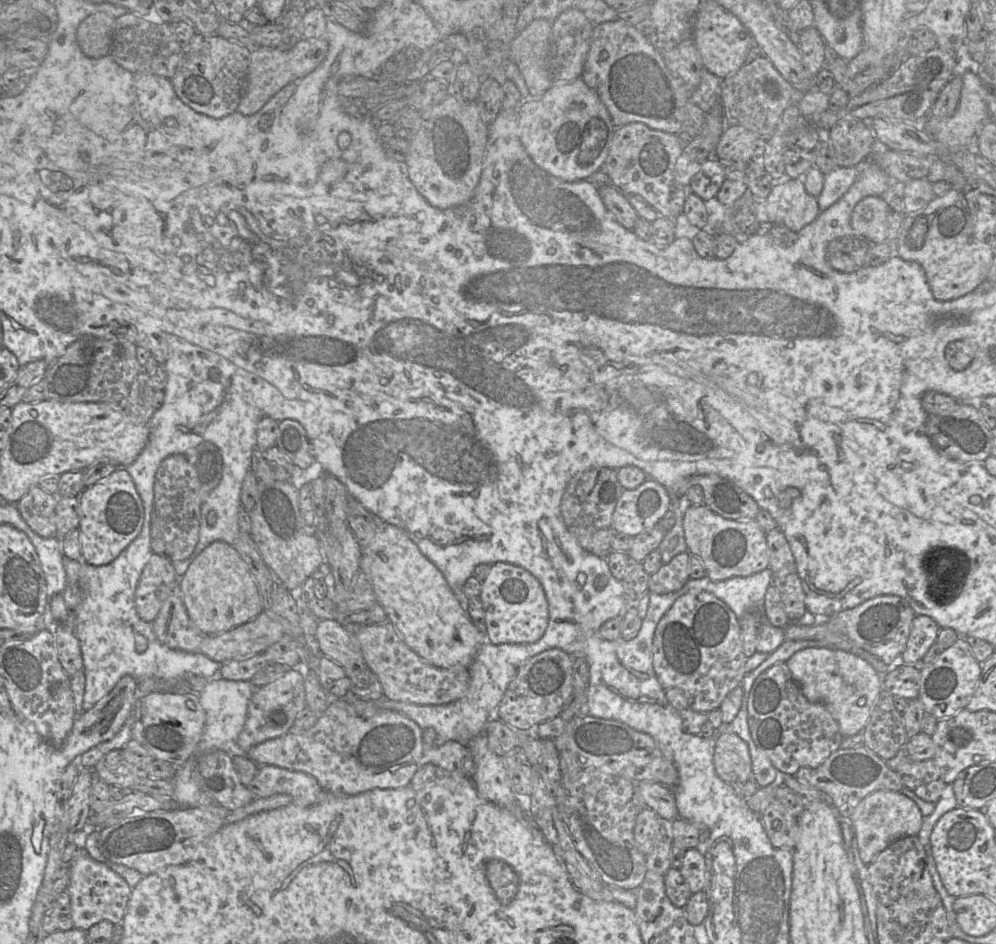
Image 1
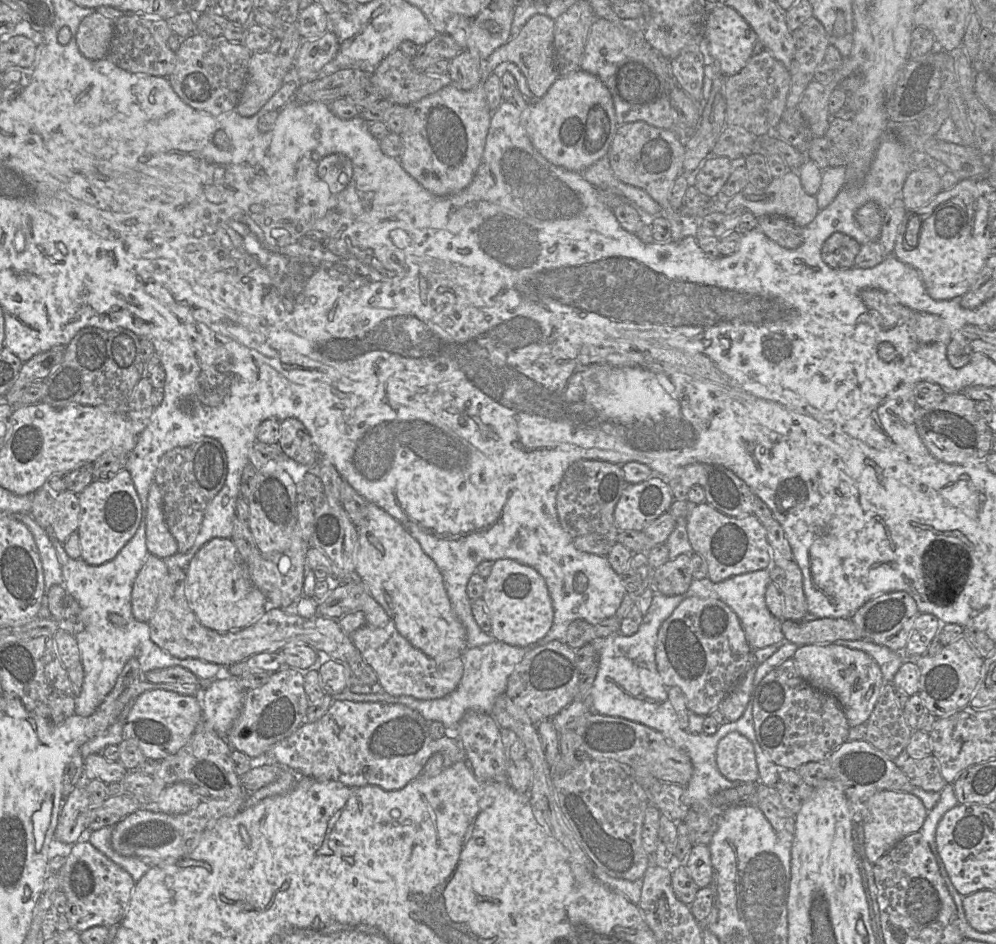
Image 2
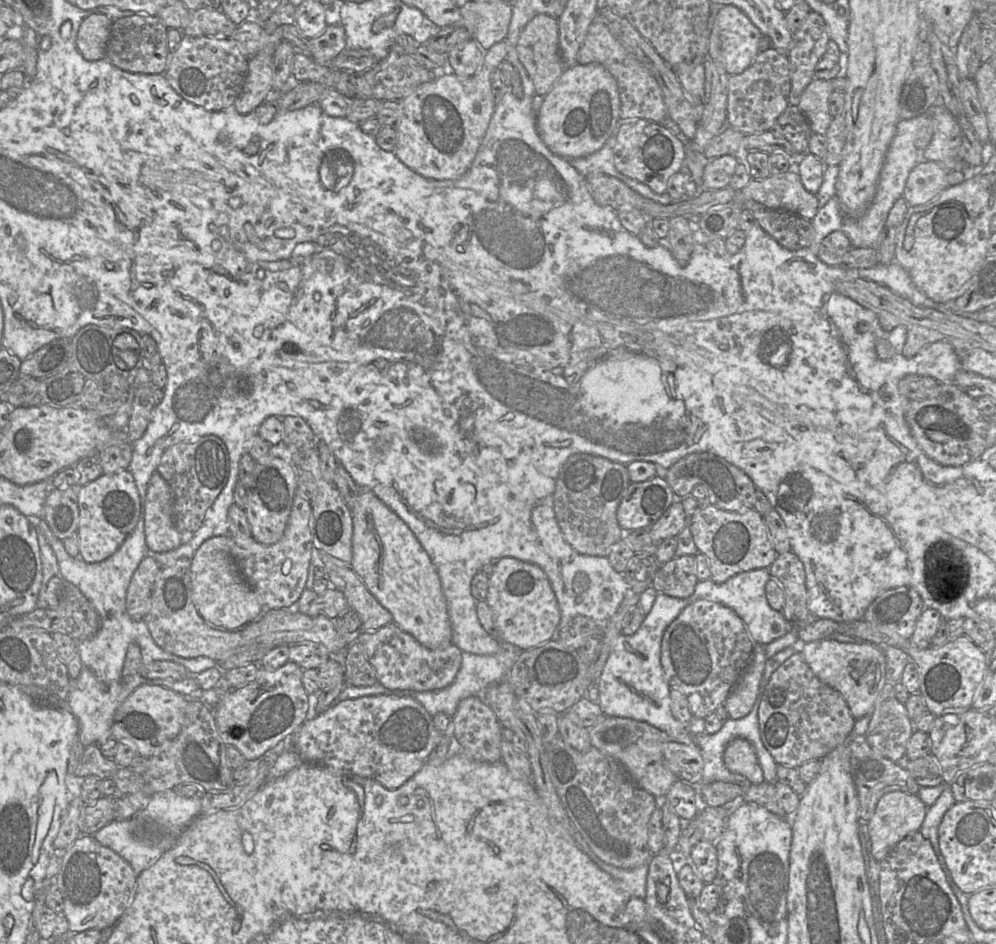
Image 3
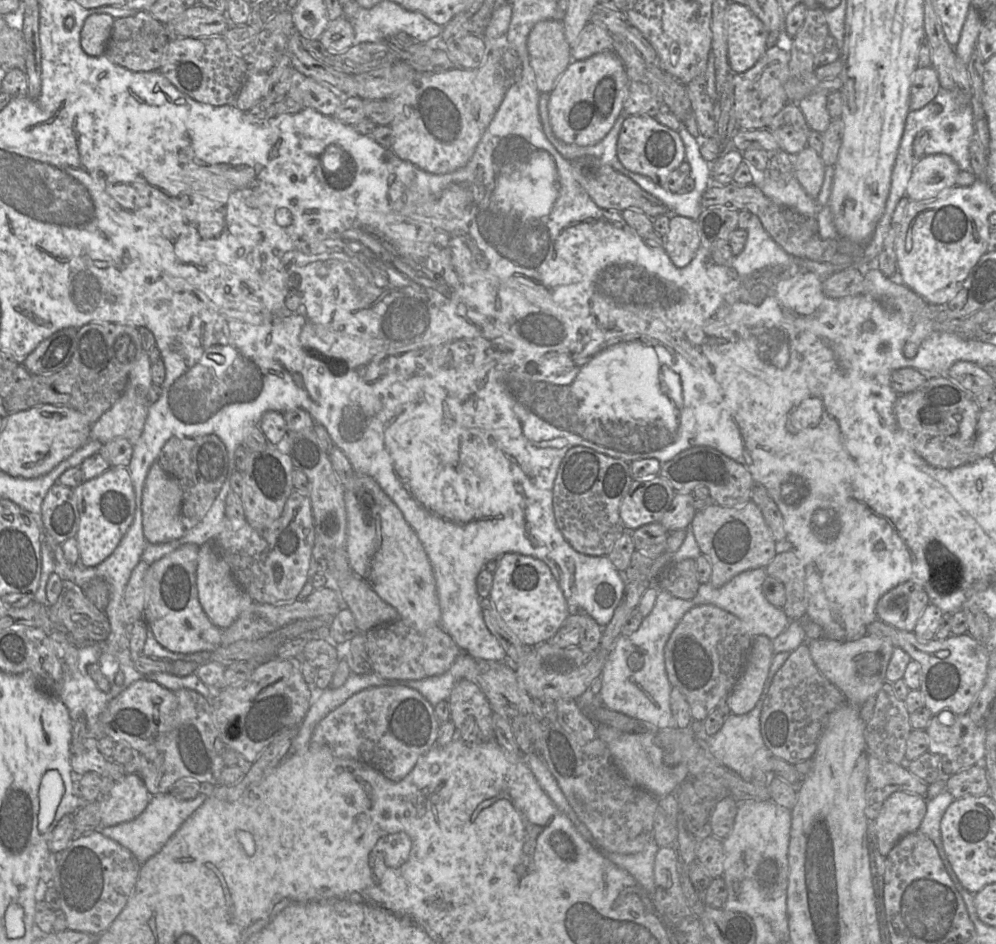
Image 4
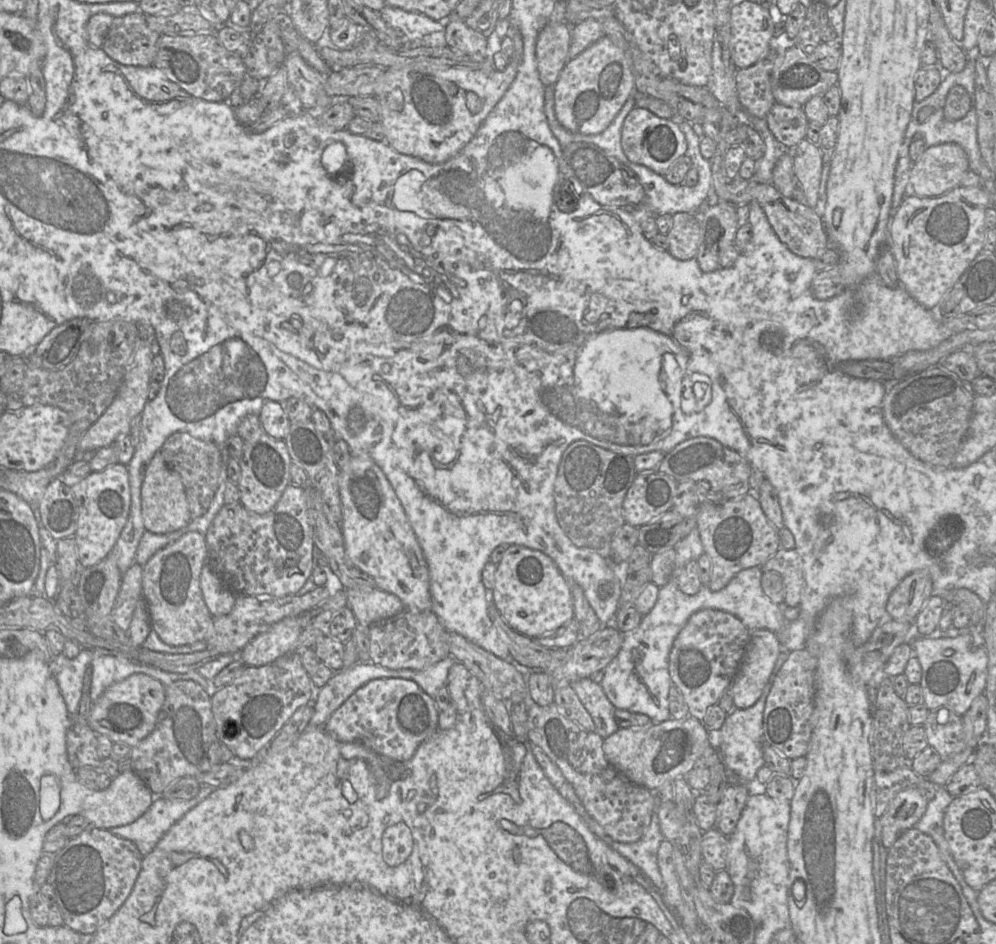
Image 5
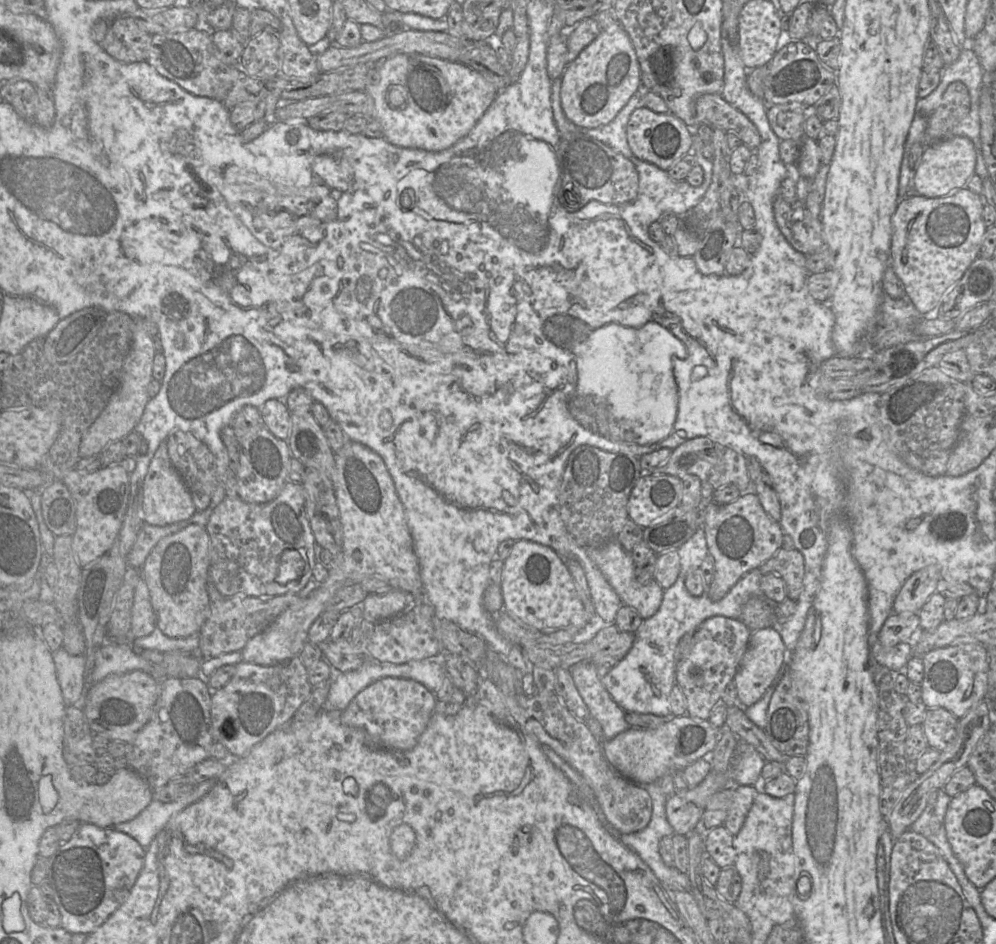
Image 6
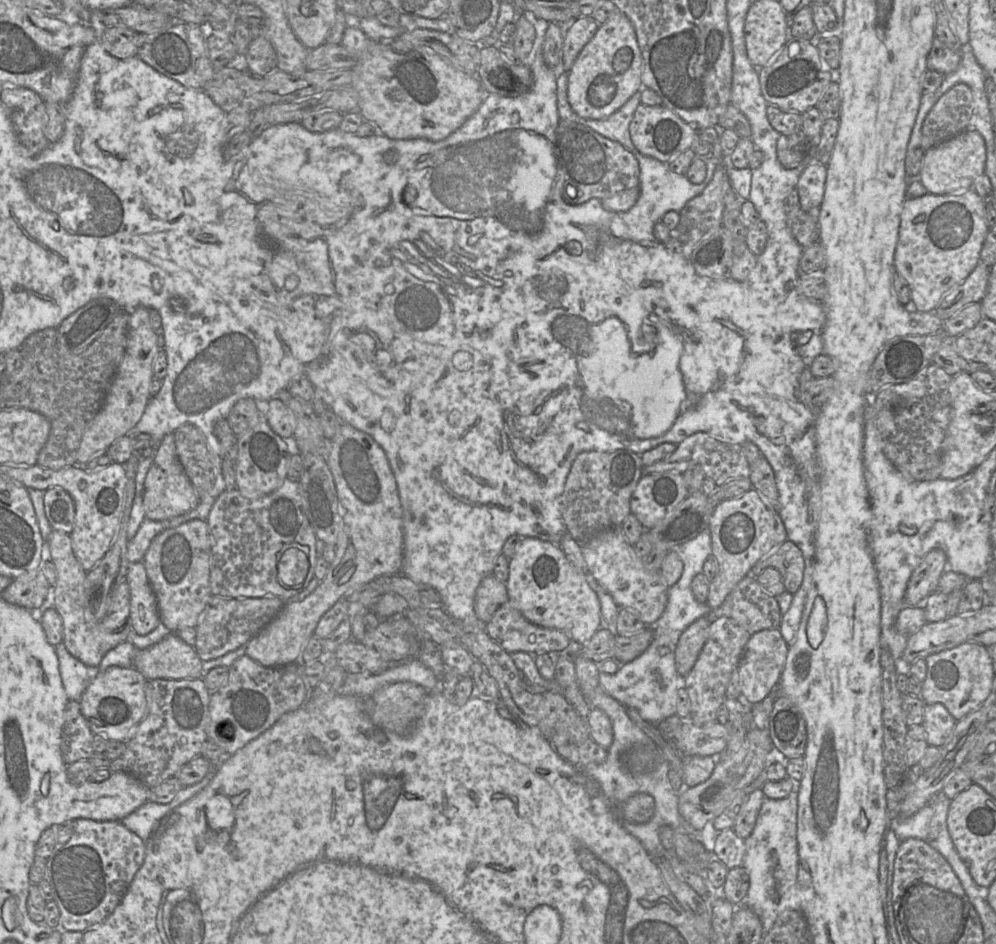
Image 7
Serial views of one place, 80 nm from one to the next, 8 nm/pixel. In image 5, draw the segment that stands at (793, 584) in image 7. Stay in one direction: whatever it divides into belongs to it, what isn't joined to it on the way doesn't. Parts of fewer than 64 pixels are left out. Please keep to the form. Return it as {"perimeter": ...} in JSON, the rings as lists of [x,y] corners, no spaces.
{"perimeter":[[[796,549],[779,550],[762,566],[763,573],[774,571],[781,575],[785,587],[784,604],[789,607],[800,605],[805,586],[803,559]]]}

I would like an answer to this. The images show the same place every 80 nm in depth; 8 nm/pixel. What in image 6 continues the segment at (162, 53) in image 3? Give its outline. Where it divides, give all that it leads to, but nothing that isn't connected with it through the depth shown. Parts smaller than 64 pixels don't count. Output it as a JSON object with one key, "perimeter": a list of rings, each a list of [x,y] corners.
{"perimeter":[[[117,18],[110,23],[101,46],[117,61],[143,62],[148,56],[151,37],[132,18]]]}

